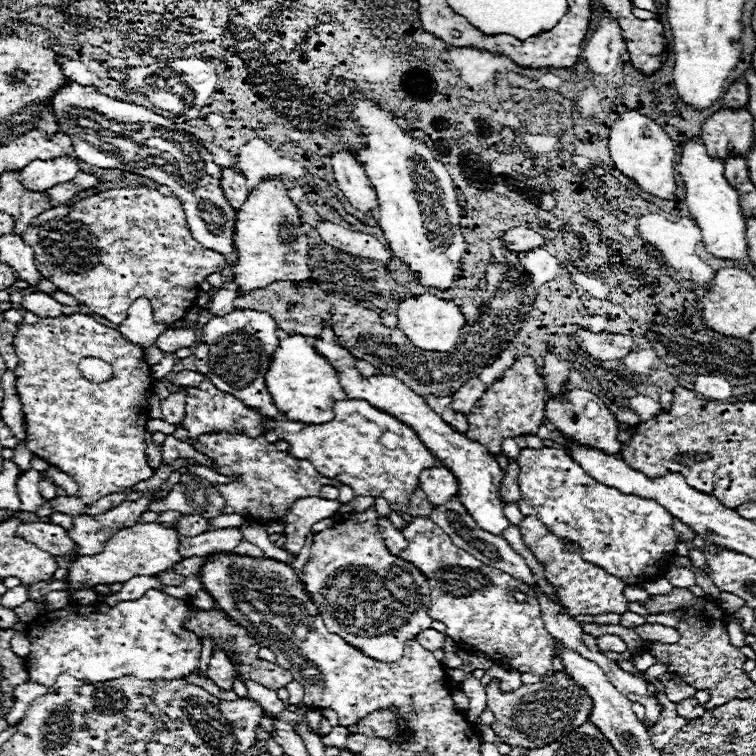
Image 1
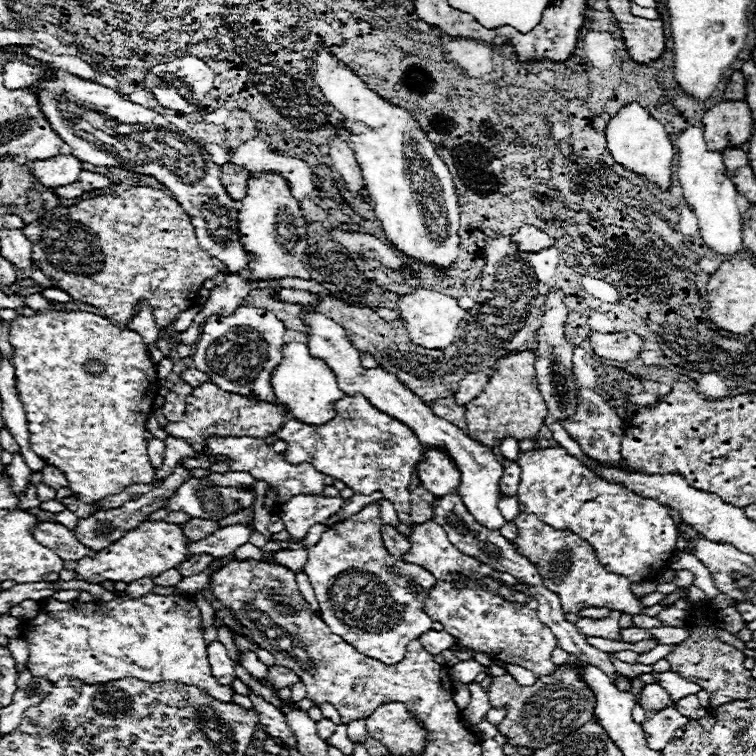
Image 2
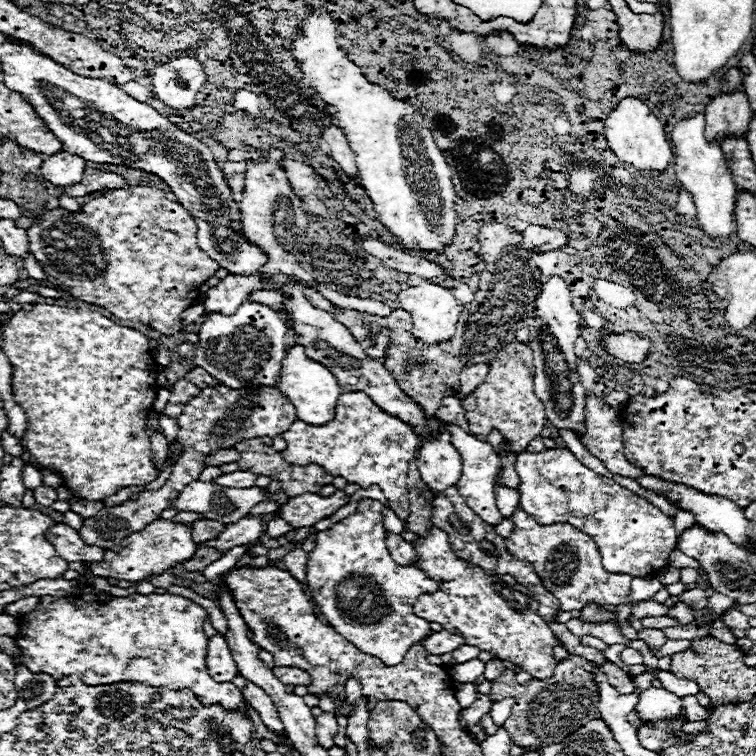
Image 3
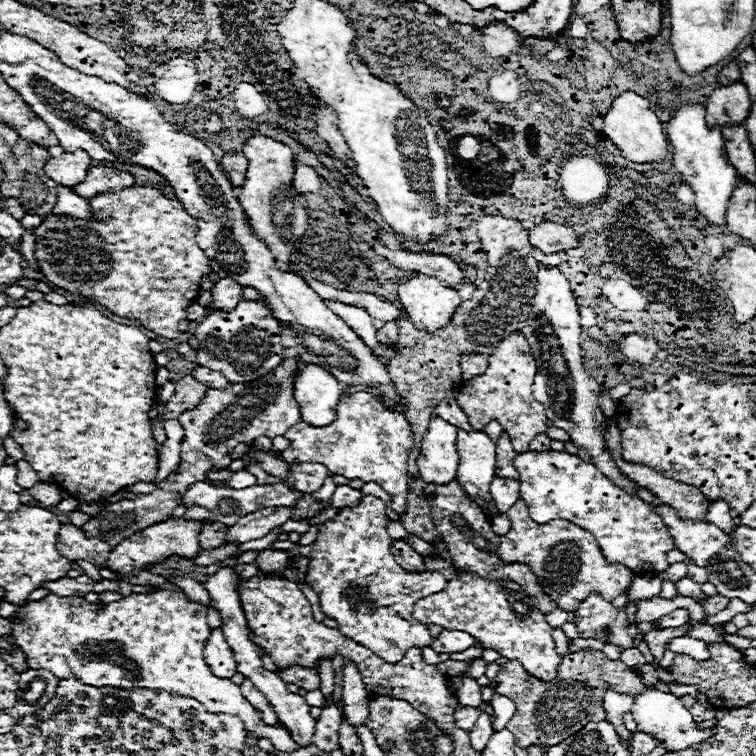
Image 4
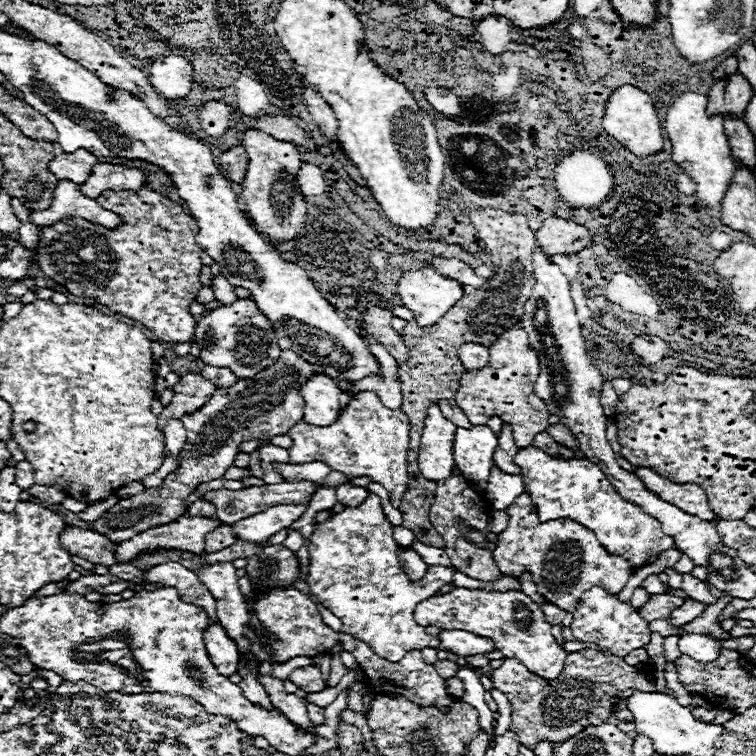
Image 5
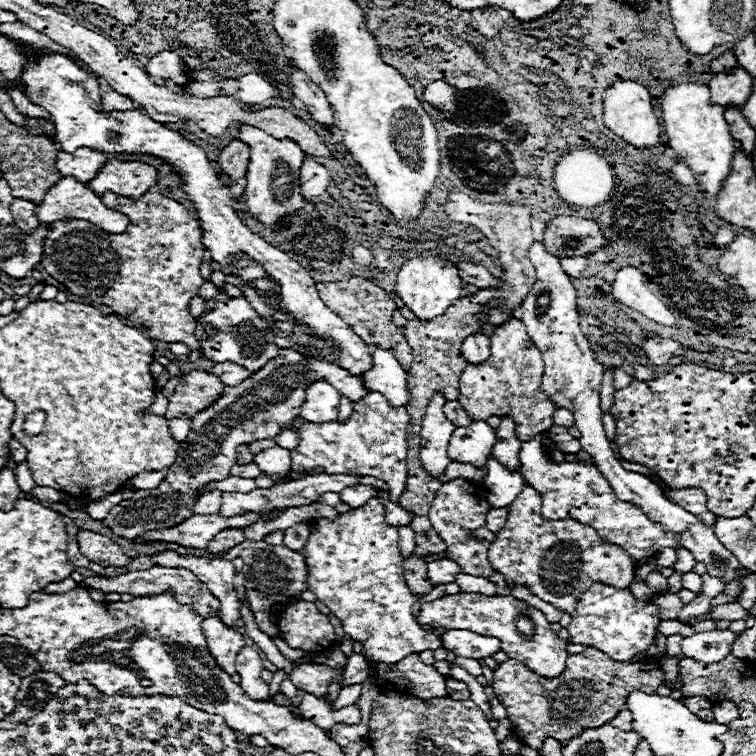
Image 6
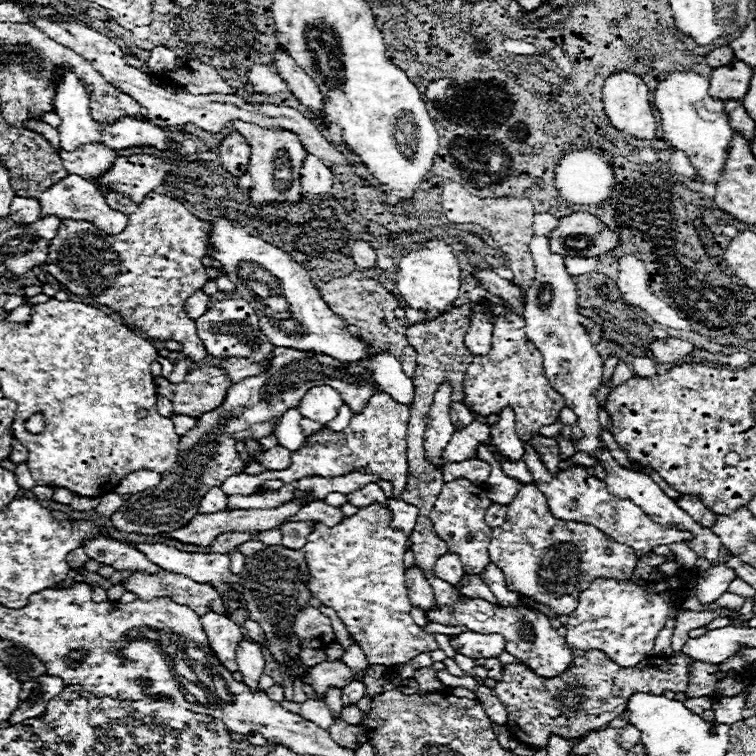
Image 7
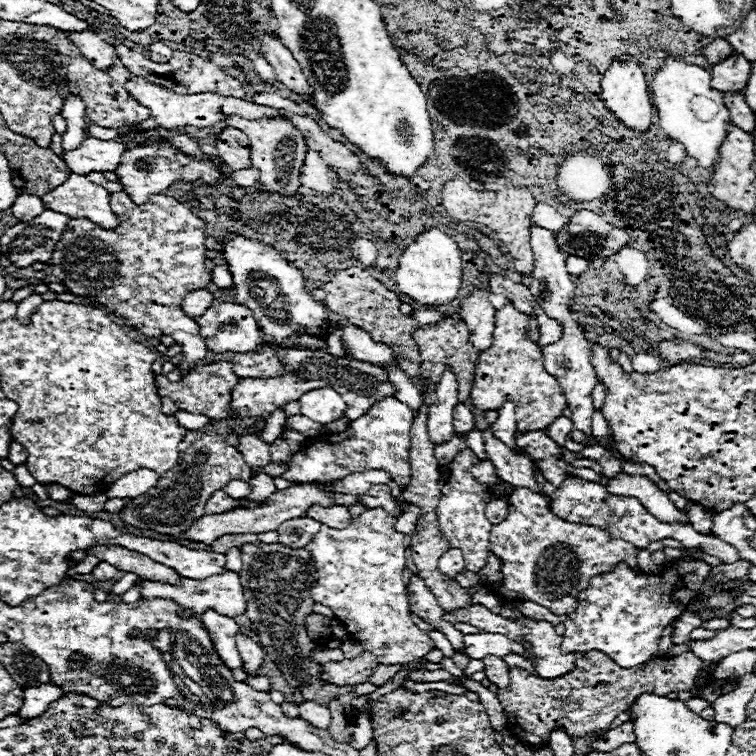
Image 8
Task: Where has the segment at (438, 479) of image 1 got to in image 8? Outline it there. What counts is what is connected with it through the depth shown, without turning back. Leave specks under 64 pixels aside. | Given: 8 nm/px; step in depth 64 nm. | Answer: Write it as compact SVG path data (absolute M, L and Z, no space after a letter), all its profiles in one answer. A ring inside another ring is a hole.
M452 368L442 372L440 382L436 384L434 396L430 400L428 412L428 434L434 444L444 444L454 436L454 408L460 404L458 400L458 380Z

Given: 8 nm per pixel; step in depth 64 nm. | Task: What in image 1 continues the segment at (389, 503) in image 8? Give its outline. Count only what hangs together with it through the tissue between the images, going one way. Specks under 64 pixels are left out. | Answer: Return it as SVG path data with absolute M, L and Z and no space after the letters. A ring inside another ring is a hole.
M316 496L296 500L296 504L292 504L292 508L282 520L286 534L284 550L298 554L306 542L306 534L310 532L312 524L334 516L338 508L340 508L340 500L324 500Z

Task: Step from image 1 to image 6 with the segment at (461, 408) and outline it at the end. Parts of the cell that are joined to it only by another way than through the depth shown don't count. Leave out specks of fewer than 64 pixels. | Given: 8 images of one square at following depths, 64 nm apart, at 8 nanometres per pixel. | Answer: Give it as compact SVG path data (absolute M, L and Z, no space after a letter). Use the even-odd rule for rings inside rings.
M476 332L468 336L462 344L462 354L470 364L484 362L490 356L490 336L484 332Z

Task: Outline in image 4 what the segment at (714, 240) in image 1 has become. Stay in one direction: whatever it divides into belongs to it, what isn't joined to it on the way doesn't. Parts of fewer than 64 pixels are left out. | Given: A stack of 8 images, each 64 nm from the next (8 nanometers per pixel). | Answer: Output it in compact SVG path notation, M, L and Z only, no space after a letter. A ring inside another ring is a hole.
M684 104L680 106L674 116L666 124L666 136L672 144L672 164L678 174L694 188L696 194L696 208L710 224L724 226L724 212L728 208L730 194L736 186L736 170L726 158L724 136L720 126L708 126L704 118L706 106L704 104Z

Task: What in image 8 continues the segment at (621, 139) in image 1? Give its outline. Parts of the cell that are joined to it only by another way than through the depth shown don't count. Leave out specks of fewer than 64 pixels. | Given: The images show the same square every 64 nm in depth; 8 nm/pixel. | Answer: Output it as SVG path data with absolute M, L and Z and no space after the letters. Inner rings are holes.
M630 54L614 58L610 68L604 72L604 76L602 76L602 98L604 98L606 106L610 108L610 112L614 112L616 118L622 124L626 124L628 128L644 132L652 124L654 116L652 116L652 102L648 96L648 86L646 86L646 80L644 80L644 74L642 74L638 62Z

